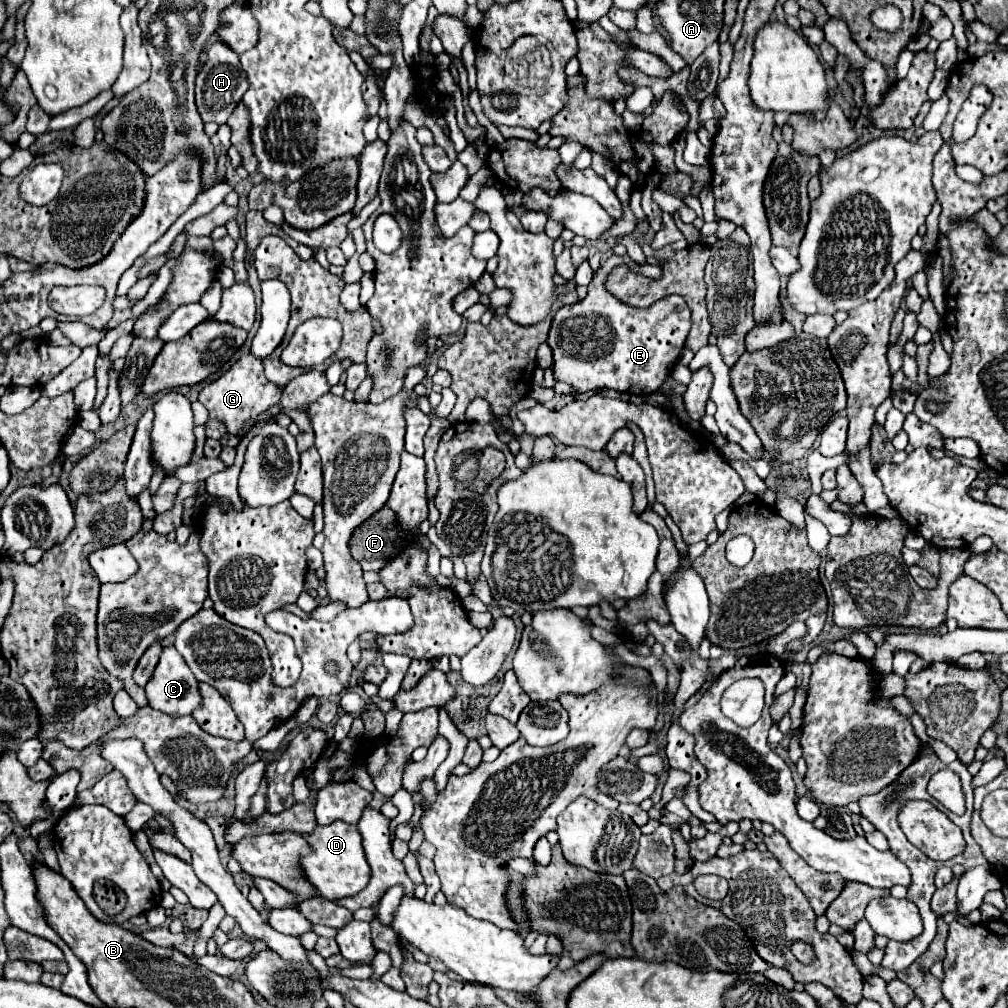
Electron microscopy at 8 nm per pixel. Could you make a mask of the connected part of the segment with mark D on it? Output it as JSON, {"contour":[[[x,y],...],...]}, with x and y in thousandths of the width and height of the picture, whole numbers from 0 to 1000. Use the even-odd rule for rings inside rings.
{"contour":[[[330,814],[328,818],[314,818],[309,826],[299,826],[299,830],[307,836],[309,846],[299,850],[299,862],[307,876],[314,882],[316,890],[334,894],[340,890],[348,890],[364,880],[368,862],[362,854],[362,846],[358,840],[358,828],[354,818],[346,818],[340,814]]]}

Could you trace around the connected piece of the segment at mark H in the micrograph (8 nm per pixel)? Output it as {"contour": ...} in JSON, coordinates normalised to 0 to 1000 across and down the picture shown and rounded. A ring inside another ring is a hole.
{"contour":[[[209,41],[205,47],[205,61],[197,66],[195,80],[193,80],[193,104],[197,108],[197,114],[203,122],[213,120],[213,122],[223,122],[225,116],[231,112],[233,104],[239,100],[243,94],[247,82],[245,76],[239,68],[237,57],[219,41]]]}

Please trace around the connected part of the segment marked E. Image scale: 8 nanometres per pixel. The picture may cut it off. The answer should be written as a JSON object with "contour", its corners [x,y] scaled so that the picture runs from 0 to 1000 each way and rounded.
{"contour":[[[606,253],[588,273],[582,295],[570,303],[561,303],[551,311],[543,340],[549,346],[551,376],[561,378],[574,388],[602,384],[642,394],[654,386],[676,352],[686,326],[686,309],[674,293],[658,295],[642,307],[628,307],[626,303],[618,303],[618,299],[610,299],[610,295],[598,287],[598,279],[602,279],[602,271],[616,261],[640,275],[656,275],[658,271],[654,263],[634,263],[622,253]]]}

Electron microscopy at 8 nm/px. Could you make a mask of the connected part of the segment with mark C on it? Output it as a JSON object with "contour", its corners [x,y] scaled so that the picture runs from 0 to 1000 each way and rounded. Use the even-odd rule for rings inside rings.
{"contour":[[[172,640],[162,644],[144,688],[152,703],[168,709],[188,709],[199,699],[195,674]]]}

